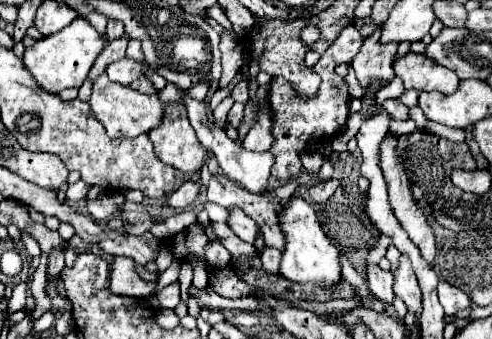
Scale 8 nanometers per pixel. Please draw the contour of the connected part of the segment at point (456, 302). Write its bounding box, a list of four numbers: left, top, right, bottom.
[439,281,471,315]

